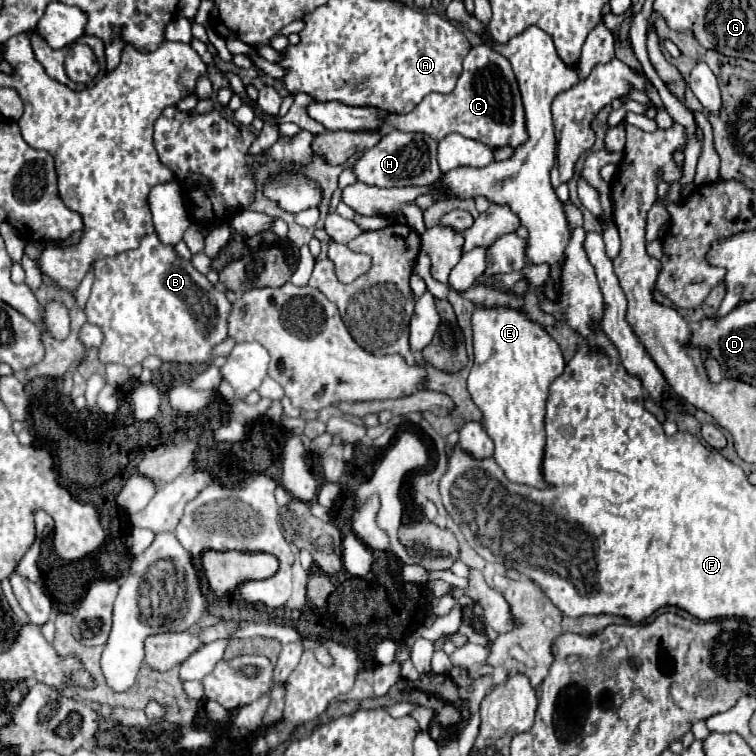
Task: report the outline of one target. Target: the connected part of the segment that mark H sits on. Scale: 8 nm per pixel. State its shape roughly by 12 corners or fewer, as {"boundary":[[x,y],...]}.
{"boundary":[[390,131],[356,161],[358,181],[424,187],[440,179],[436,141]]}

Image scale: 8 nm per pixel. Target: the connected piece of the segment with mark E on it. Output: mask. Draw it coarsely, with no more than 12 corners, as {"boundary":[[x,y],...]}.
{"boundary":[[472,313],[468,391],[510,481],[546,489],[548,387],[542,325]]}

